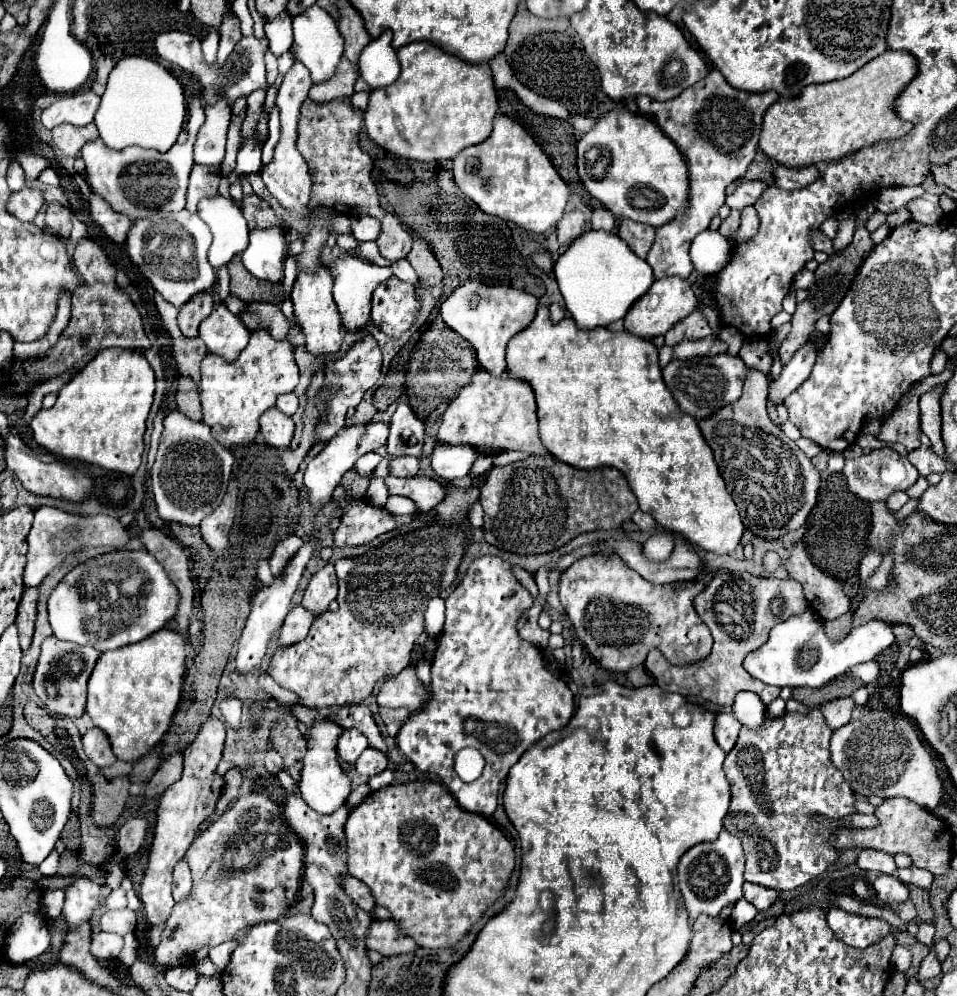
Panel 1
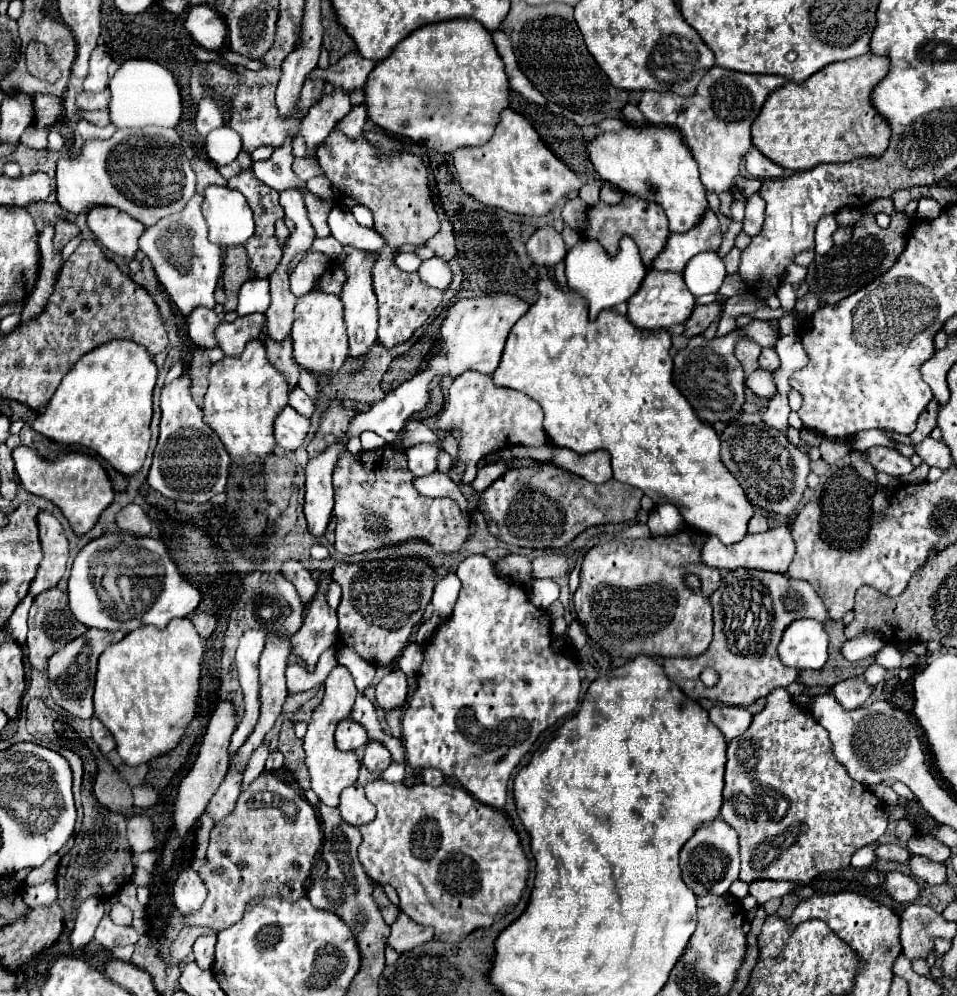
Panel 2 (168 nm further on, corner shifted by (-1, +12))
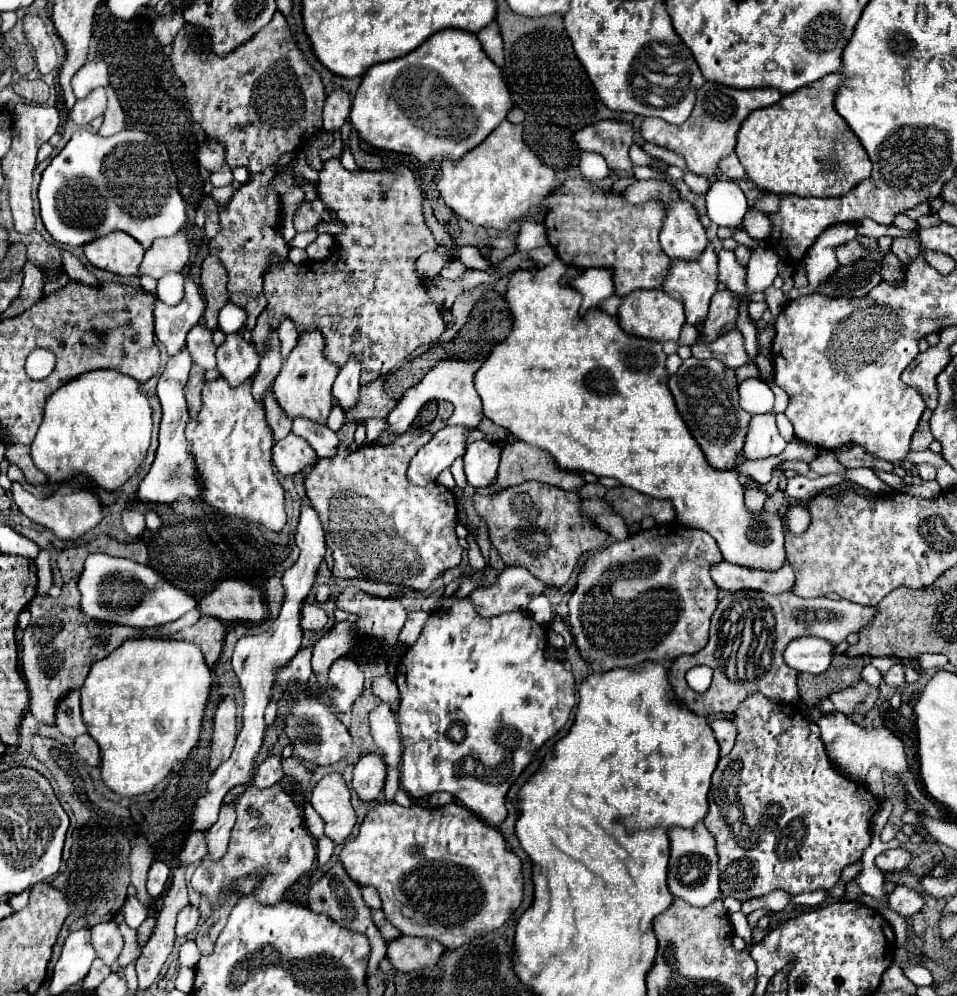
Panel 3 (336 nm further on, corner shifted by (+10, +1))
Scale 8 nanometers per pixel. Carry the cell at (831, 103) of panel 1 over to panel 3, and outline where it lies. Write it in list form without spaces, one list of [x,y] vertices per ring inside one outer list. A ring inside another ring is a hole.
[[[827,74],[811,86],[803,86],[781,102],[759,108],[745,118],[739,134],[735,154],[747,170],[747,176],[763,190],[775,194],[801,196],[843,196],[857,182],[869,178],[871,160],[851,132],[847,122],[835,110],[835,94],[843,86],[843,74]],[[823,160],[839,162],[837,170],[825,170]]]

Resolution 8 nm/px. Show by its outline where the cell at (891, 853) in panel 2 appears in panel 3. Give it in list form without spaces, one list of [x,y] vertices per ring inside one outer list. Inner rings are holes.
[[[895,848],[895,850],[885,850],[883,854],[879,854],[875,858],[875,864],[881,872],[901,872],[907,868],[911,860],[911,854],[905,852],[903,848]]]

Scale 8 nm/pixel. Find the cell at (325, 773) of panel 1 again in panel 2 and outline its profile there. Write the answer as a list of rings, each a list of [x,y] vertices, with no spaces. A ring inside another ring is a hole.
[[[342,665],[334,667],[326,679],[326,693],[322,705],[314,711],[312,721],[308,725],[308,733],[304,737],[304,751],[306,751],[306,765],[312,779],[312,791],[320,797],[320,801],[328,807],[338,807],[340,793],[356,783],[360,763],[354,753],[344,753],[334,747],[334,729],[340,719],[348,717],[356,699],[356,685],[350,671]]]

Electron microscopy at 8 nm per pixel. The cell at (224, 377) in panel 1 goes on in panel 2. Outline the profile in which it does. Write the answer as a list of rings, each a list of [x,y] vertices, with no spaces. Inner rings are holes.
[[[252,341],[240,359],[224,357],[214,363],[208,381],[210,385],[202,405],[204,421],[220,437],[234,465],[248,467],[256,461],[264,461],[266,455],[272,455],[276,447],[274,421],[288,405],[288,387],[282,373],[268,363],[264,345]]]

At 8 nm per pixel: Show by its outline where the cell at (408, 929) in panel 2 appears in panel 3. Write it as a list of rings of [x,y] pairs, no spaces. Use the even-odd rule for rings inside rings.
[[[399,936],[387,944],[387,958],[399,972],[413,972],[425,966],[435,966],[445,948],[429,938]]]

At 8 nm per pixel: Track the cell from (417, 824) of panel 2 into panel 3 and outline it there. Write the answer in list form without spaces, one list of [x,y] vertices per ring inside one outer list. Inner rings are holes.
[[[375,802],[371,804],[369,812],[365,814],[361,826],[359,826],[359,834],[355,838],[351,838],[347,844],[343,844],[341,854],[339,854],[347,874],[351,876],[351,880],[355,880],[359,886],[373,886],[377,888],[381,900],[383,900],[383,912],[387,914],[387,918],[397,926],[397,930],[405,936],[425,936],[425,938],[433,938],[437,942],[441,942],[447,950],[455,950],[467,942],[471,942],[471,938],[477,938],[479,934],[487,934],[499,926],[503,926],[509,916],[519,908],[521,900],[523,900],[523,874],[521,874],[521,860],[511,854],[507,850],[505,838],[501,836],[501,832],[493,826],[487,826],[485,822],[481,822],[471,810],[467,810],[465,806],[457,804],[457,814],[455,812],[447,812],[447,808],[423,808],[423,806],[399,806],[397,802]]]

